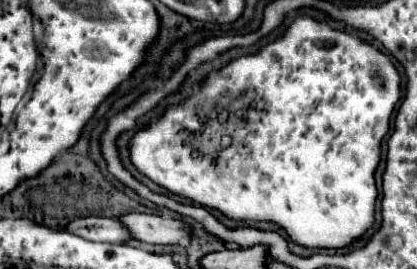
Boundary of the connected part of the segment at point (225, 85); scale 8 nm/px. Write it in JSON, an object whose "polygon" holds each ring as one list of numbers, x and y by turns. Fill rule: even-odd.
{"polygon":[[300,16,294,20,294,24,288,28,288,32,278,38,276,42,270,42,266,48,262,48,258,54,248,54,232,60,224,68,208,74,196,92,182,102,176,102,158,120,152,120,146,130,136,132,132,144,130,144,130,160,136,166,138,172,154,180,156,184,168,188,170,192,178,196,186,196,194,200,200,206,216,208,224,212,228,218,234,220,270,220,282,226,288,236,302,246,308,248,344,248,358,240,374,222,374,202,376,202,376,182,374,182,374,170,380,162,380,142,388,132,390,114,400,100,400,76,398,70,392,64,392,58,374,46,360,40,354,32,338,32,330,26,316,22,308,16],[184,134,190,134,192,146,186,144],[200,142,208,142,216,148,214,156,204,156,196,148]]}

